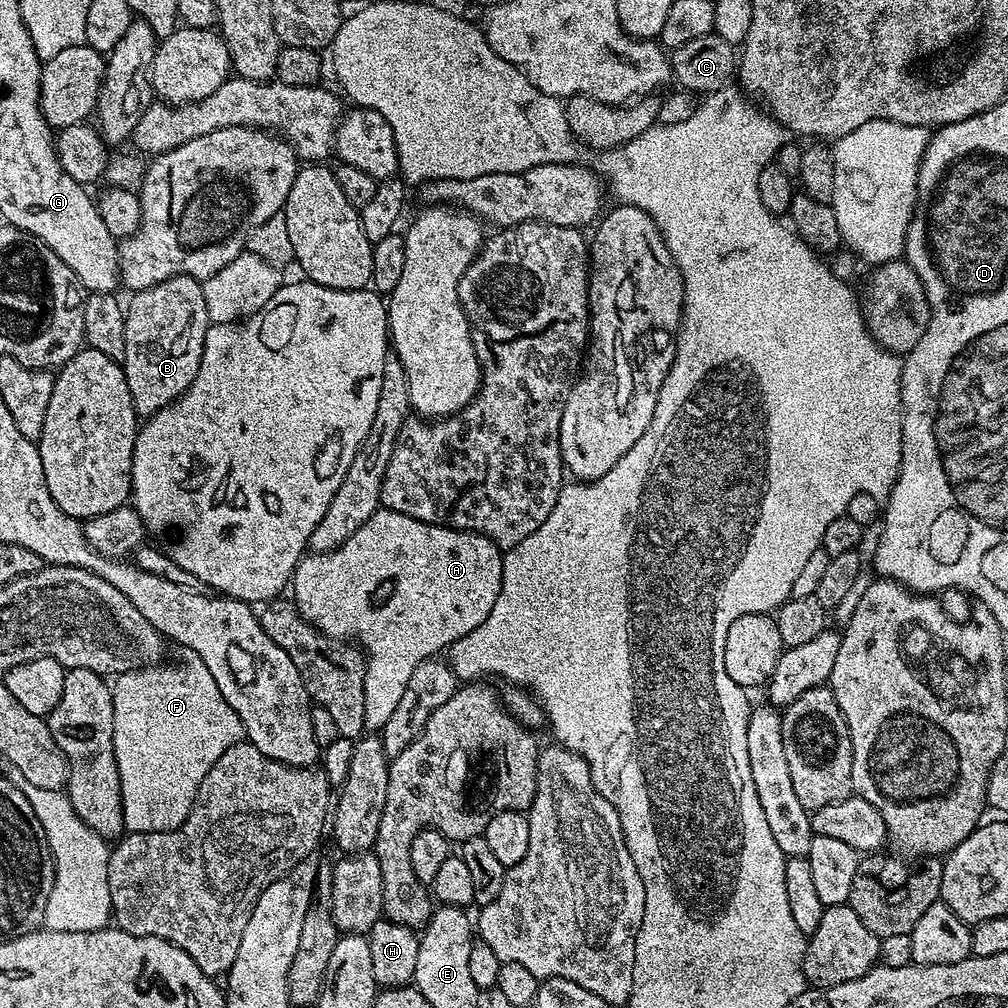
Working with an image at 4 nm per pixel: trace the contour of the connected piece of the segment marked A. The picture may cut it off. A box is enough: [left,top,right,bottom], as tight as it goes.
[290,506,503,730]

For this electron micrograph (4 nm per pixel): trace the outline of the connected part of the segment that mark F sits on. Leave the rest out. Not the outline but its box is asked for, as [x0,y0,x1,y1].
[111,659,245,832]

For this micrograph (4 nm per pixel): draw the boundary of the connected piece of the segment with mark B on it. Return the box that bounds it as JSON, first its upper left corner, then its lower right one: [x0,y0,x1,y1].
[122,276,210,418]

